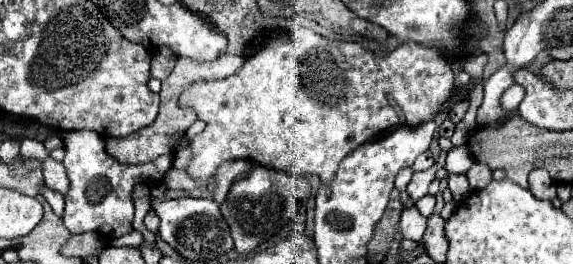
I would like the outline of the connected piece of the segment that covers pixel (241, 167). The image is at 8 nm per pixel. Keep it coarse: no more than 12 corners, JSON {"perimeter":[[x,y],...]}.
{"perimeter":[[248,161],[222,163],[216,173],[214,201],[222,203],[234,179],[250,169]]}

